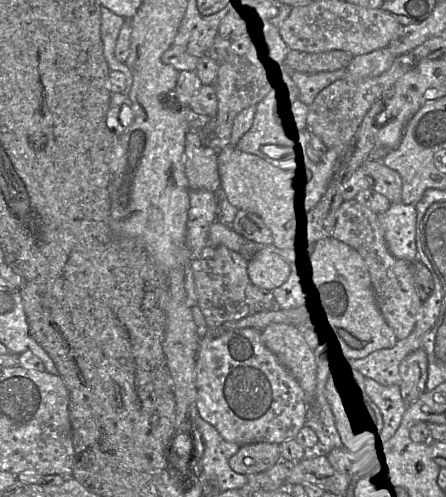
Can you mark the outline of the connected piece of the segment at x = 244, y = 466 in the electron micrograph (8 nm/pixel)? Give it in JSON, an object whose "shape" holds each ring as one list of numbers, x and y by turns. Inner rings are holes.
{"shape":[[260,442,245,444,229,458,230,468,244,475,255,475,266,471,282,460,278,444]]}

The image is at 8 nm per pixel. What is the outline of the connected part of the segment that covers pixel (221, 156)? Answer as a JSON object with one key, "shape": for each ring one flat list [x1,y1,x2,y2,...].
{"shape":[[226,145,217,155,221,188,231,205,258,214,270,229,277,248,288,249,299,234,303,209,300,196,289,179,277,168,260,157]]}

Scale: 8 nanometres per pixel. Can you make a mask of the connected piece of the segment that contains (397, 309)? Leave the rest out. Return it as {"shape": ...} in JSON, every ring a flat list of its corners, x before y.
{"shape":[[355,199,344,201,337,212,334,239,353,247,362,256,371,276,377,305,398,340,407,338,416,326,422,300,413,283,414,264,393,256,387,246,379,215]]}

